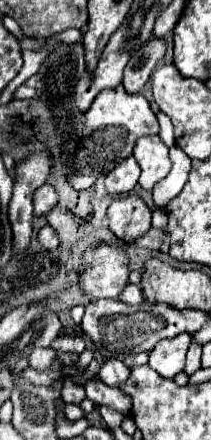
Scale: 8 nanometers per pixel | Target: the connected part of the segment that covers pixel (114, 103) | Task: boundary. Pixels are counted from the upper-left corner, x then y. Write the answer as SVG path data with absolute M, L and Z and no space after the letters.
M124 86L102 90L92 102L90 110L84 114L84 130L80 136L80 148L76 152L74 172L68 176L70 186L74 186L76 190L86 190L94 184L94 180L100 178L100 174L108 174L114 166L126 160L140 136L158 134L158 130L158 120L142 94L130 96Z

